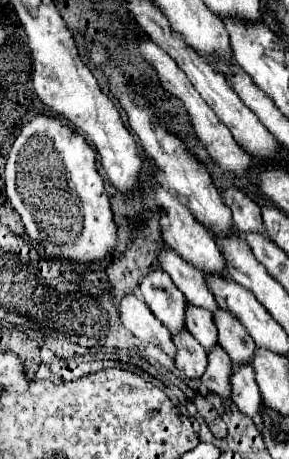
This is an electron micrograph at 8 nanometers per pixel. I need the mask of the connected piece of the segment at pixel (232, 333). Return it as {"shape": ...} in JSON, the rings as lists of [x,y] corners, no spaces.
{"shape":[[[222,309],[218,313],[214,313],[214,321],[218,327],[218,343],[230,355],[230,359],[236,365],[252,363],[256,345],[250,339],[250,335],[246,335],[246,329],[242,327],[242,323],[238,323],[238,319],[234,319],[234,315],[230,315]]]}

